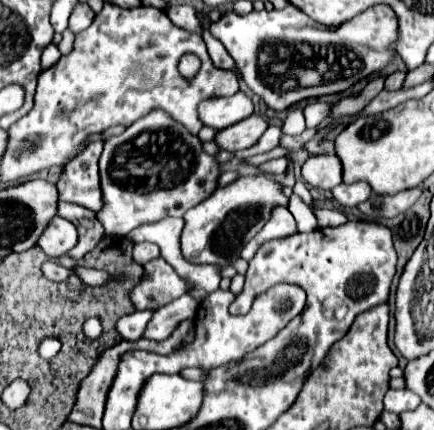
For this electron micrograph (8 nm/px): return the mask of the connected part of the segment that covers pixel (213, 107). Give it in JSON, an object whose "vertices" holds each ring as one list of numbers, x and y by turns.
{"vertices":[[237,92,235,96,229,98,215,98,215,100,205,100,199,106,199,118,205,126,223,130,227,126,233,126,247,116,255,112,251,98,247,98,243,92]]}

